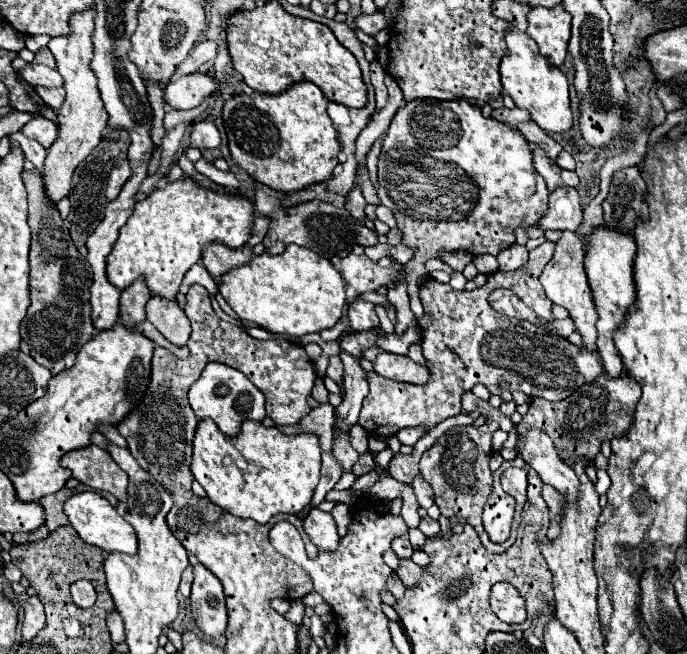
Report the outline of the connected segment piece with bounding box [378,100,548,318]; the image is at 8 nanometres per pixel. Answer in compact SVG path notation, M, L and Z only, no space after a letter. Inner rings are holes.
M412 100L412 102L406 102L392 118L392 124L386 132L386 138L384 138L384 146L382 146L382 152L380 152L380 158L378 158L378 182L380 186L384 186L386 190L378 190L378 198L380 198L380 204L384 204L386 208L390 208L394 212L394 218L396 218L396 224L398 224L398 230L402 232L402 244L408 246L408 248L414 248L414 256L410 262L404 264L404 280L406 280L406 290L408 290L408 296L410 296L410 308L412 312L416 314L416 318L420 318L424 312L422 312L422 304L420 304L420 298L418 298L418 290L420 290L420 284L424 280L430 280L430 274L426 270L426 262L432 260L432 258L438 258L440 252L470 252L474 256L480 256L480 254L492 254L492 256L498 256L500 250L516 244L516 238L514 238L514 230L520 228L520 226L536 226L540 222L540 218L546 214L548 210L548 190L546 190L546 184L544 180L538 176L534 164L532 164L532 150L530 150L530 144L526 142L526 138L520 134L520 130L512 128L512 126L506 126L494 118L484 118L480 108L476 104L470 104L470 102L462 102L462 100L452 100L452 102L440 102L440 100Z

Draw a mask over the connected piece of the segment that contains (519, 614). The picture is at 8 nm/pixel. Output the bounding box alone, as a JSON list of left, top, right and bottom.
[490,584,527,624]

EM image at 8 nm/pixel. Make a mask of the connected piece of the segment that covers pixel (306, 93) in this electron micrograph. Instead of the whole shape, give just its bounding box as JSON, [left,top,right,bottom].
[224,82,340,192]

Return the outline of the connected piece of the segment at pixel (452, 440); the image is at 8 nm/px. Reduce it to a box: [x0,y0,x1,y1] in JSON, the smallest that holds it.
[420,420,528,554]

